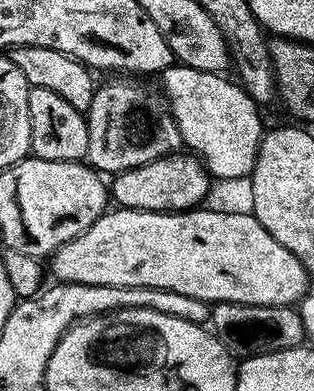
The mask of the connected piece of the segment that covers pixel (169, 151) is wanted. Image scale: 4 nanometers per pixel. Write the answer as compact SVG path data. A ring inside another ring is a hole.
M117 78L114 84L105 84L94 91L91 98L91 106L87 113L89 122L89 154L88 163L102 174L116 174L126 172L132 168L143 166L152 160L158 160L161 156L172 156L182 147L181 135L177 129L177 123L168 114L160 116L157 112L148 112L145 108L166 107L167 101L160 91L152 92L141 84L132 84L132 79Z

